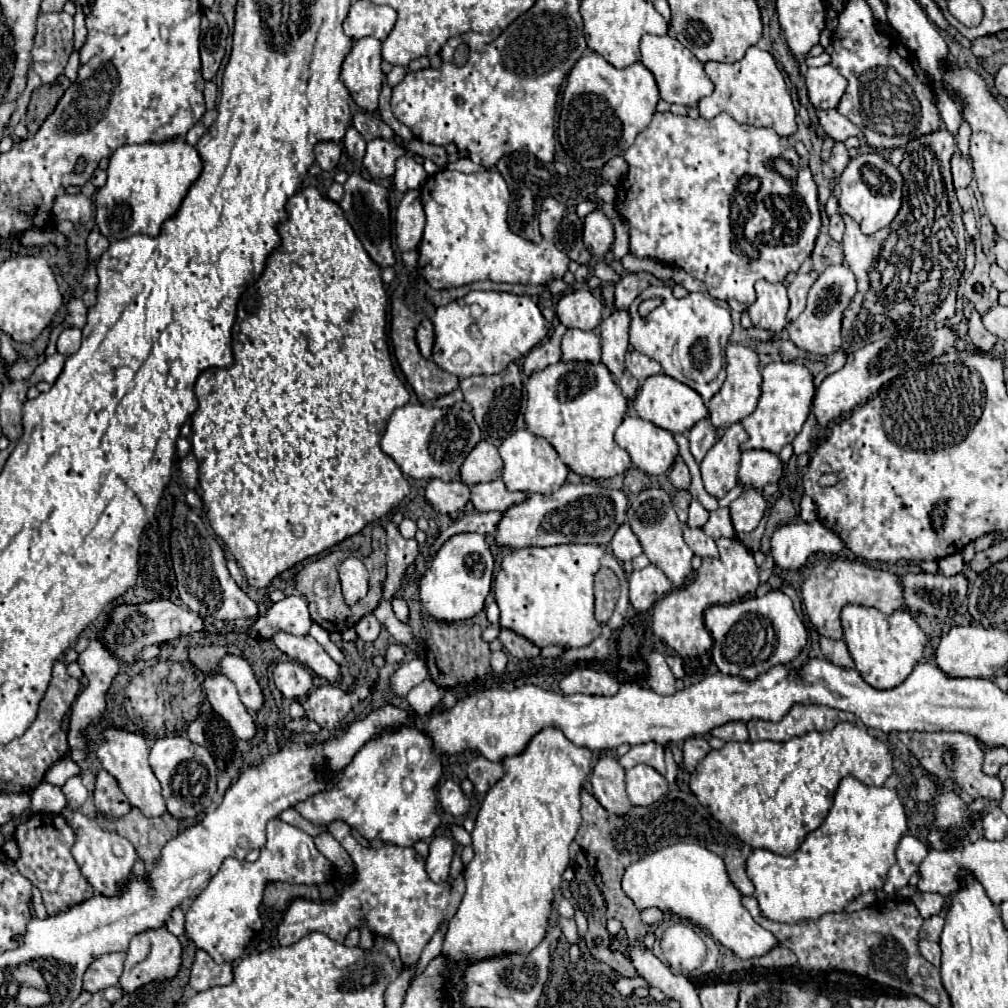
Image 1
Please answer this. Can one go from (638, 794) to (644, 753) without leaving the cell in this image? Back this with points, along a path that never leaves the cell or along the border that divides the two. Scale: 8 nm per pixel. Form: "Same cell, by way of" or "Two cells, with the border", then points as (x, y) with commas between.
Two cells, with the border (626, 771), (637, 764), (647, 764), (647, 766), (655, 768), (659, 774), (665, 775)

